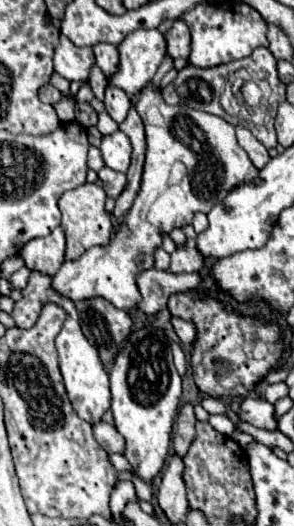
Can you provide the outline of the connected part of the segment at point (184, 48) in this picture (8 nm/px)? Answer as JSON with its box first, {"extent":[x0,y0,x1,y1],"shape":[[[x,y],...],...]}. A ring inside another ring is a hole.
{"extent":[166,20,190,58],"shape":[[[176,20],[174,26],[166,32],[168,54],[172,58],[188,58],[190,54],[190,30],[182,20]]]}

